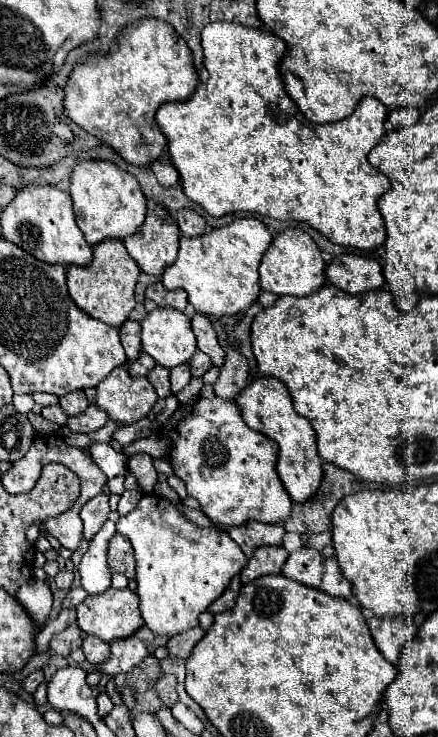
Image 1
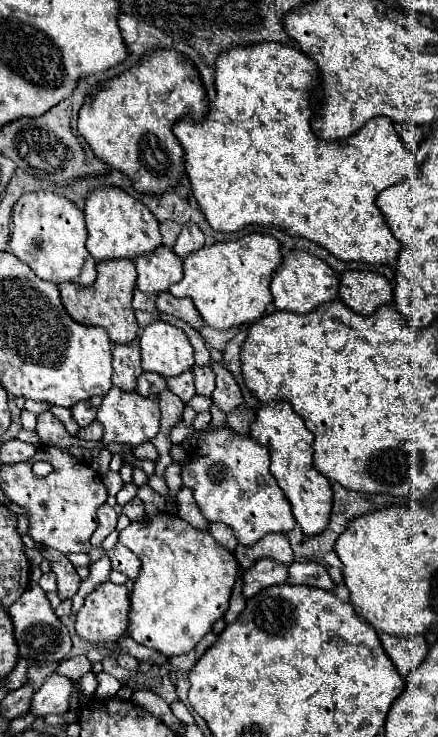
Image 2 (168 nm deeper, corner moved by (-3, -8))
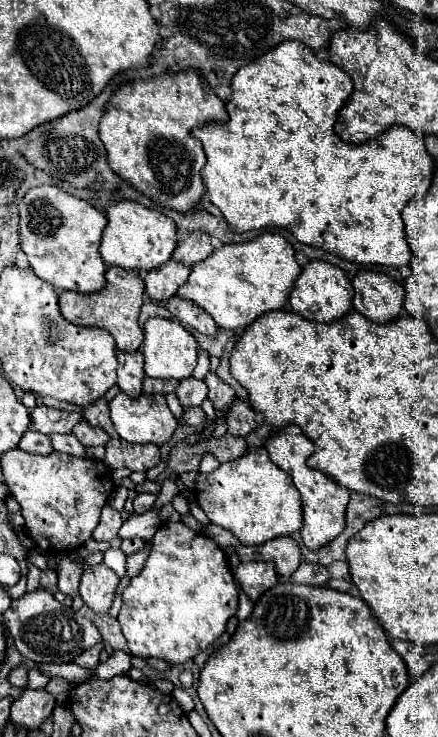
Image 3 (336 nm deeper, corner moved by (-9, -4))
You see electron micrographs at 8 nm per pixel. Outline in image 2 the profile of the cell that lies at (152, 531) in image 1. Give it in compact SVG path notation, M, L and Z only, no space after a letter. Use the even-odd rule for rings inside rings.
M158 513L148 521L130 523L124 531L120 531L118 541L126 545L132 553L136 553L142 561L140 575L134 583L134 591L130 593L132 605L130 605L128 635L140 645L162 651L166 657L192 651L196 643L212 629L214 621L218 621L228 609L232 587L242 575L242 567L234 557L234 553L218 545L208 531L194 529L190 523L170 513Z

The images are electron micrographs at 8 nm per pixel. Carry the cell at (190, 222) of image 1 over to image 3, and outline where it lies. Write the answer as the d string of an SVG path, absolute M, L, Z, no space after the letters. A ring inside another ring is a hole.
M194 231L178 243L178 249L174 251L172 259L186 265L186 267L192 267L192 265L204 261L210 253L212 253L210 235L202 233L202 231Z

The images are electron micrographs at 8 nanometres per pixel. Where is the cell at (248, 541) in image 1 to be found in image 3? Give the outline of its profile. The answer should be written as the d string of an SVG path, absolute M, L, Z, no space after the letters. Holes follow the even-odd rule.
M278 537L258 547L240 545L236 549L236 555L240 557L240 561L272 561L276 565L280 581L288 581L302 563L300 547L292 537Z

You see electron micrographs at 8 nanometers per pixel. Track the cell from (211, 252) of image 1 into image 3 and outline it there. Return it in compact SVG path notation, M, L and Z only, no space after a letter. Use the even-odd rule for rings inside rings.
M264 233L258 239L216 249L206 261L192 267L188 283L176 295L208 311L220 329L238 331L266 311L284 309L300 271L292 245L282 235Z

